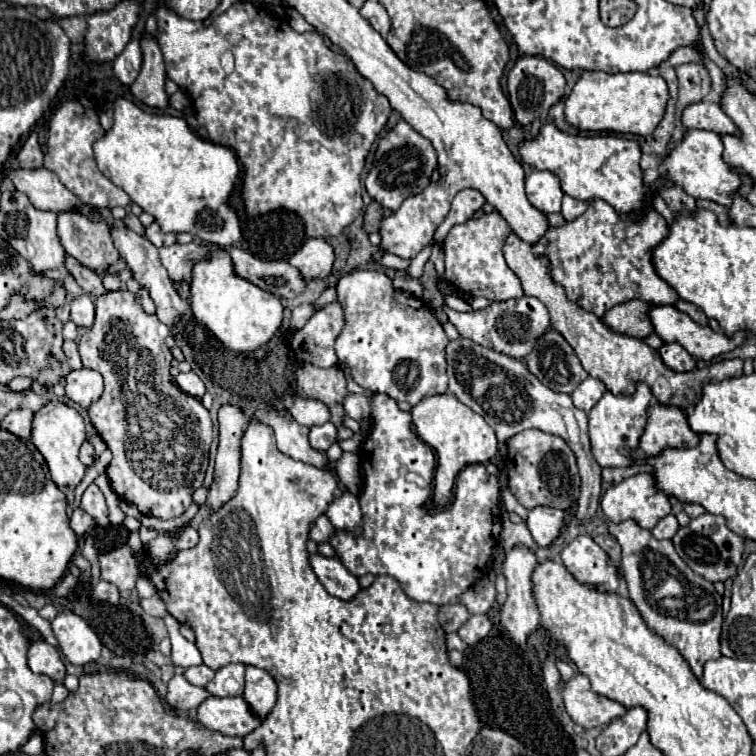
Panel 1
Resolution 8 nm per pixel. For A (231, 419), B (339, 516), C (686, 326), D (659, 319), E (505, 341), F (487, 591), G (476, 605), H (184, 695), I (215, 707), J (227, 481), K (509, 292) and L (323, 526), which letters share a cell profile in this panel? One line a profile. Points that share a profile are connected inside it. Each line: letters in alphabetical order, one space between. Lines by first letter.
A J
B
C D
E
F G
H
I
K
L

